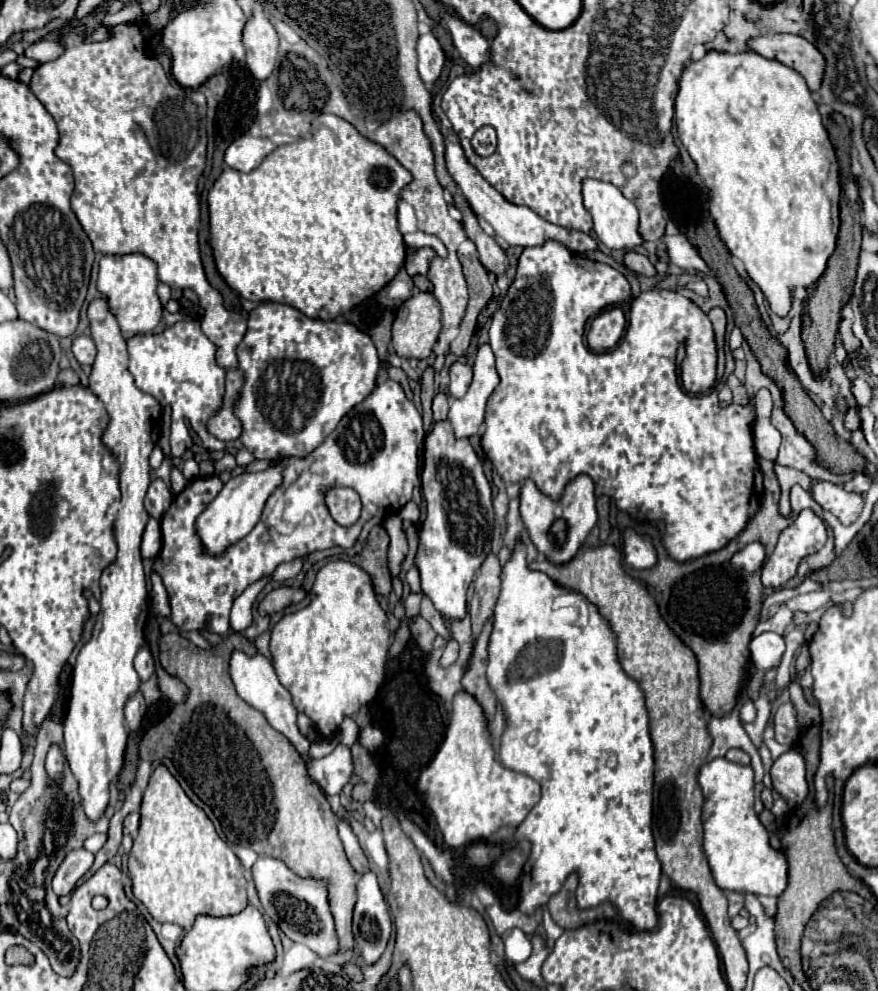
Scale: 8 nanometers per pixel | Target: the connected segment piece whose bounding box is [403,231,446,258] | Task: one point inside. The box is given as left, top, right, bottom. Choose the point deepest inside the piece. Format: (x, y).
(417, 239)

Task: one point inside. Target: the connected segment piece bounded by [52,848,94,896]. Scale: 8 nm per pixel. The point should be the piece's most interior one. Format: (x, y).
(76, 863)

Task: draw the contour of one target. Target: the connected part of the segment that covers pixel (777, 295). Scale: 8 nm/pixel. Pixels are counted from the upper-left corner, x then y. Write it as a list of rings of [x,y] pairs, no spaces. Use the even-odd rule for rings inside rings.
[[[708,50],[702,60],[696,60],[696,62],[690,62],[688,66],[684,66],[684,72],[678,82],[678,96],[676,96],[676,126],[680,132],[682,144],[690,152],[692,160],[698,166],[698,174],[702,176],[704,184],[710,190],[710,214],[716,222],[716,228],[718,228],[722,240],[726,242],[728,250],[742,262],[746,274],[762,288],[764,296],[768,298],[770,308],[778,316],[786,316],[786,312],[790,310],[790,300],[792,300],[794,288],[796,286],[810,288],[824,272],[826,260],[834,252],[836,234],[838,234],[838,202],[840,202],[838,160],[836,160],[836,152],[830,144],[828,132],[822,124],[822,116],[810,96],[810,90],[808,90],[804,78],[796,70],[792,70],[776,60],[768,60],[756,52],[728,54],[728,52]]]

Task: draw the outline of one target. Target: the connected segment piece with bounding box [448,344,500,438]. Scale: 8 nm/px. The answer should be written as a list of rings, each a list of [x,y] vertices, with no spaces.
[[[482,344],[474,358],[474,380],[466,396],[450,404],[448,420],[452,422],[456,438],[470,438],[480,432],[484,424],[486,400],[498,386],[500,376],[494,366],[494,354],[490,344]]]

